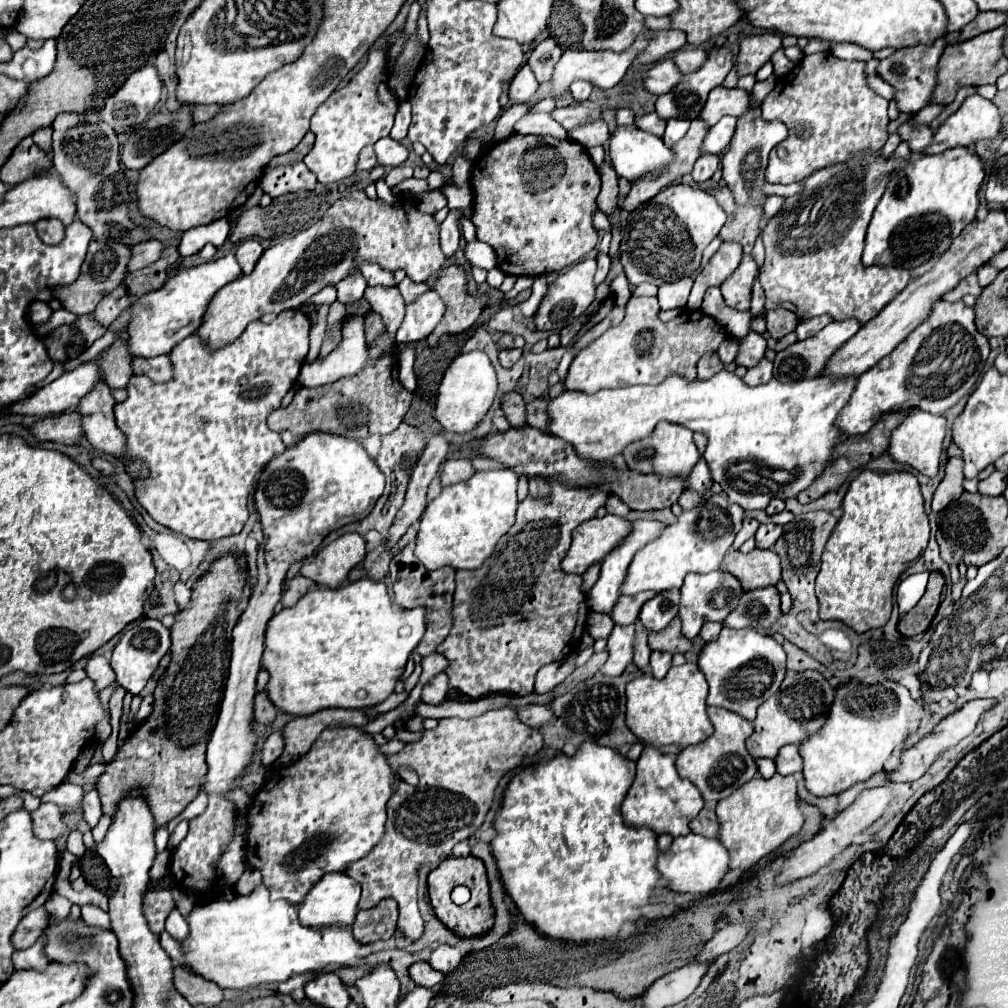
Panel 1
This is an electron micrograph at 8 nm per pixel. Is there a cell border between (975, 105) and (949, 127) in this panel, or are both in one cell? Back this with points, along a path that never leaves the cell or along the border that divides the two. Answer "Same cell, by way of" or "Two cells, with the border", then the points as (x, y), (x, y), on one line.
Same cell, by way of (972, 129)

